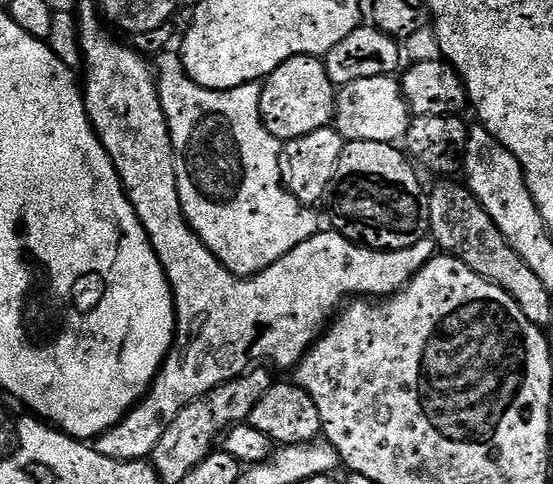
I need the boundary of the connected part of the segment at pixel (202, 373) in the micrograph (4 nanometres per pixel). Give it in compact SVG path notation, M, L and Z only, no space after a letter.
M335 231L327 232L316 233L273 265L268 265L261 273L240 279L240 293L236 293L232 301L180 301L178 327L180 341L176 341L176 353L172 353L172 361L168 361L167 367L160 367L159 373L152 378L152 384L147 386L139 402L141 405L137 404L123 420L95 438L96 452L115 461L139 461L151 458L152 449L158 443L158 439L162 439L162 435L179 413L183 413L184 408L192 404L197 397L203 397L211 389L216 389L224 382L239 377L249 368L248 360L251 357L269 357L274 364L291 370L317 340L318 334L325 328L329 318L337 312L341 304L339 301L343 297L383 299L395 295L434 256L433 242L428 239L421 239L405 249L377 251L357 247Z

